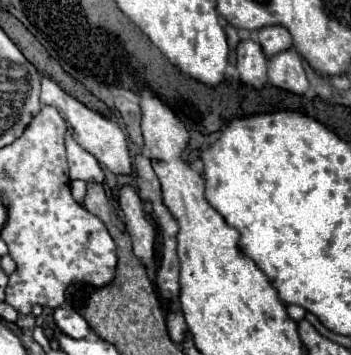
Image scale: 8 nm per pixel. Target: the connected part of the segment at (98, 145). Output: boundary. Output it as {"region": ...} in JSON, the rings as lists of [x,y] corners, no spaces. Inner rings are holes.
{"region":[[[42,77],[40,103],[42,103],[42,105],[52,105],[52,107],[56,107],[56,109],[62,113],[64,121],[76,131],[76,143],[78,143],[80,147],[84,147],[88,153],[92,153],[92,155],[98,159],[100,165],[104,165],[106,169],[110,169],[110,171],[116,173],[116,175],[118,175],[118,173],[126,175],[126,173],[132,171],[132,159],[130,159],[130,153],[128,153],[128,147],[126,147],[126,137],[124,137],[122,129],[120,129],[114,121],[110,121],[110,119],[102,117],[100,113],[88,109],[84,103],[80,103],[78,99],[74,99],[74,97],[68,95],[68,93],[64,93],[64,91],[58,87],[58,83],[54,83],[54,81],[48,79],[48,77]]]}

